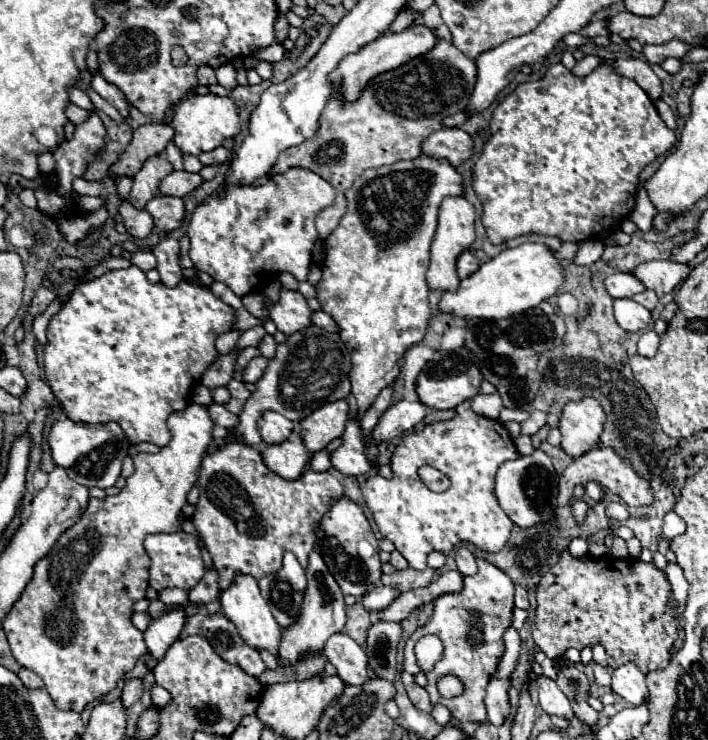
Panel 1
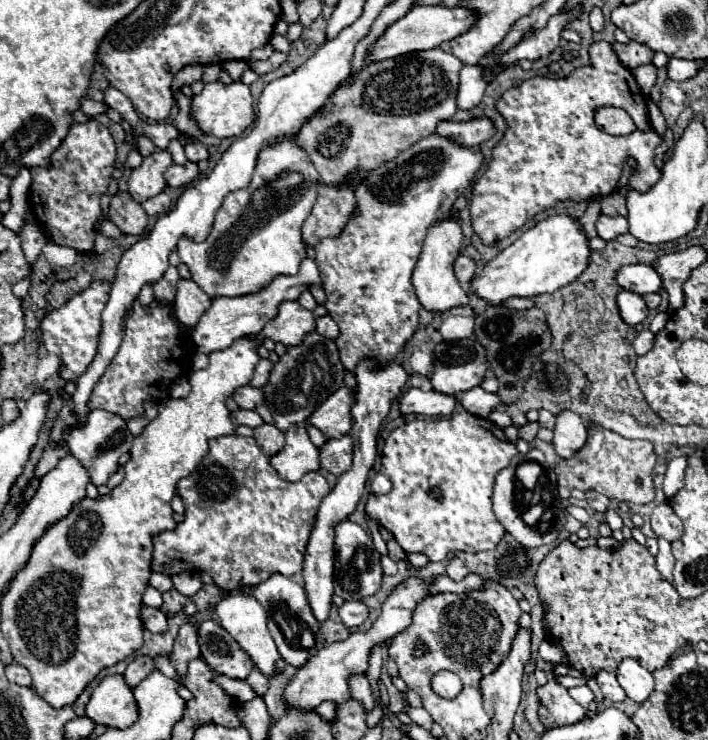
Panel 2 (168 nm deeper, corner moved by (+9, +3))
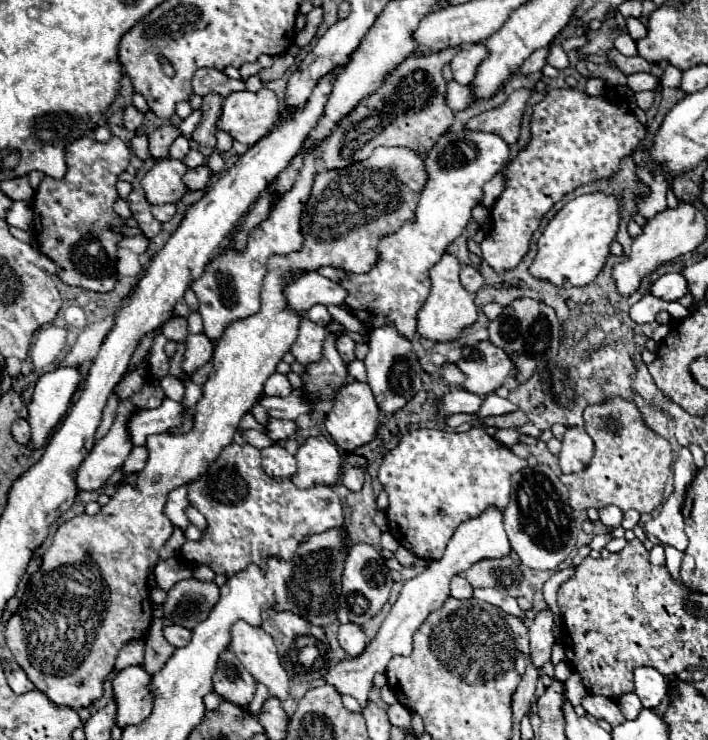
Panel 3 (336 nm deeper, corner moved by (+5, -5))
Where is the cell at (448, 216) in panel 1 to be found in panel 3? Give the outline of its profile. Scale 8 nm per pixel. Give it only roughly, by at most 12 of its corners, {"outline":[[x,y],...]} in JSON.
{"outline":[[456,256],[430,270],[418,334],[456,340],[478,308],[462,288]]}

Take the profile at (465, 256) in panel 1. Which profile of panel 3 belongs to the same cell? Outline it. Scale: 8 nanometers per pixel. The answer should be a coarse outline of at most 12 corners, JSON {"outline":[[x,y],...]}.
{"outline":[[464,266],[460,282],[468,292],[478,292],[484,278],[476,268]]}

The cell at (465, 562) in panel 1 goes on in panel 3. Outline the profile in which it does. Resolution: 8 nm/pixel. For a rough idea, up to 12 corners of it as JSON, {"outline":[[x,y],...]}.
{"outline":[[456,574],[450,582],[452,596],[472,598],[472,586]]}

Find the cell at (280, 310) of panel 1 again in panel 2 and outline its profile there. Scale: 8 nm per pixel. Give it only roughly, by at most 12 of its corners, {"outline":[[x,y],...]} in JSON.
{"outline":[[282,302],[278,316],[257,334],[298,346],[316,318],[298,302]]}

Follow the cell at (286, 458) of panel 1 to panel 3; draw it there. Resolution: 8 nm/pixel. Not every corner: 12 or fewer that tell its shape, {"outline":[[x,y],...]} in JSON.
{"outline":[[310,436],[296,452],[298,488],[332,486],[342,456],[324,436]]}

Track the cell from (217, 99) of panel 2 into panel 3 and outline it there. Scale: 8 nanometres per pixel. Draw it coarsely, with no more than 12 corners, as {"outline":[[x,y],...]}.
{"outline":[[272,90],[232,92],[216,130],[252,146],[280,112]]}

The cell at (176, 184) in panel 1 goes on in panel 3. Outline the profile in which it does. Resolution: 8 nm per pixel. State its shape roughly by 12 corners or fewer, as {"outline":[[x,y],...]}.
{"outline":[[206,166],[190,168],[184,174],[188,190],[204,190],[210,180]]}

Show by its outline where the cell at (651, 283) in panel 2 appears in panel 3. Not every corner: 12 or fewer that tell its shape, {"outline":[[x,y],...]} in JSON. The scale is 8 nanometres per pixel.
{"outline":[[664,274],[650,286],[650,294],[664,302],[688,294],[682,274]]}

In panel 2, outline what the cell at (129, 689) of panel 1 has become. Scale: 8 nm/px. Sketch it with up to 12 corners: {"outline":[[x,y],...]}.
{"outline":[[136,656],[124,678],[138,686],[154,670],[152,656]]}

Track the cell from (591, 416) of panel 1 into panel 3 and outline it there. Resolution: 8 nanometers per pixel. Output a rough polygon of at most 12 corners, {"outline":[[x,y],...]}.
{"outline":[[568,428],[560,450],[564,474],[580,472],[594,442],[582,428]]}

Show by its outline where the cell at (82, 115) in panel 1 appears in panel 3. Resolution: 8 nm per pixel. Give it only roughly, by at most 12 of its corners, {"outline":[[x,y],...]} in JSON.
{"outline":[[134,106],[124,110],[122,124],[136,132],[144,120]]}

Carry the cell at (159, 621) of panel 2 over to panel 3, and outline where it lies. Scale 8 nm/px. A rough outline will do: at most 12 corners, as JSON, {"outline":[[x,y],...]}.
{"outline":[[166,626],[164,638],[180,648],[190,642],[184,626]]}

